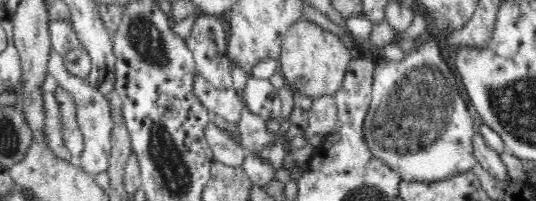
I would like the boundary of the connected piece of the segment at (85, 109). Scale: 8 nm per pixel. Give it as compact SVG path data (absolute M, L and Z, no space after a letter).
M53 48L50 51L50 57L48 57L48 73L56 79L59 87L63 87L66 91L69 91L75 100L72 105L77 111L77 123L83 136L83 145L85 146L80 156L75 159L76 165L80 165L85 173L90 173L94 177L102 172L106 172L109 167L109 158L113 143L111 104L102 93L89 84L87 78L78 78L67 73L62 56L58 55L58 52Z

